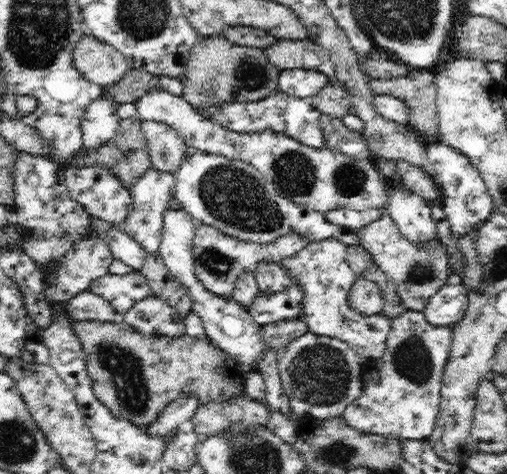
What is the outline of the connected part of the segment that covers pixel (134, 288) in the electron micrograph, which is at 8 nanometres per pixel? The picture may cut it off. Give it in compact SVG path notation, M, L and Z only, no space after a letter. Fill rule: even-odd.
M132 271L127 275L109 272L92 281L89 290L103 296L118 315L128 312L138 300L151 295L150 285L140 271Z

